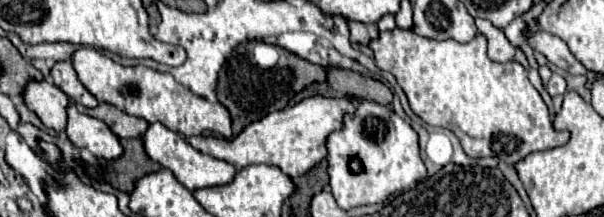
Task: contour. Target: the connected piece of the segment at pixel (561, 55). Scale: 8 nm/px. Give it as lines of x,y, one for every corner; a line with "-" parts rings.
532,33
532,35
526,35
526,41
530,43
532,49
540,51
556,67
560,67
572,75
588,73
588,69
570,53
568,45
560,37
554,37
550,33

